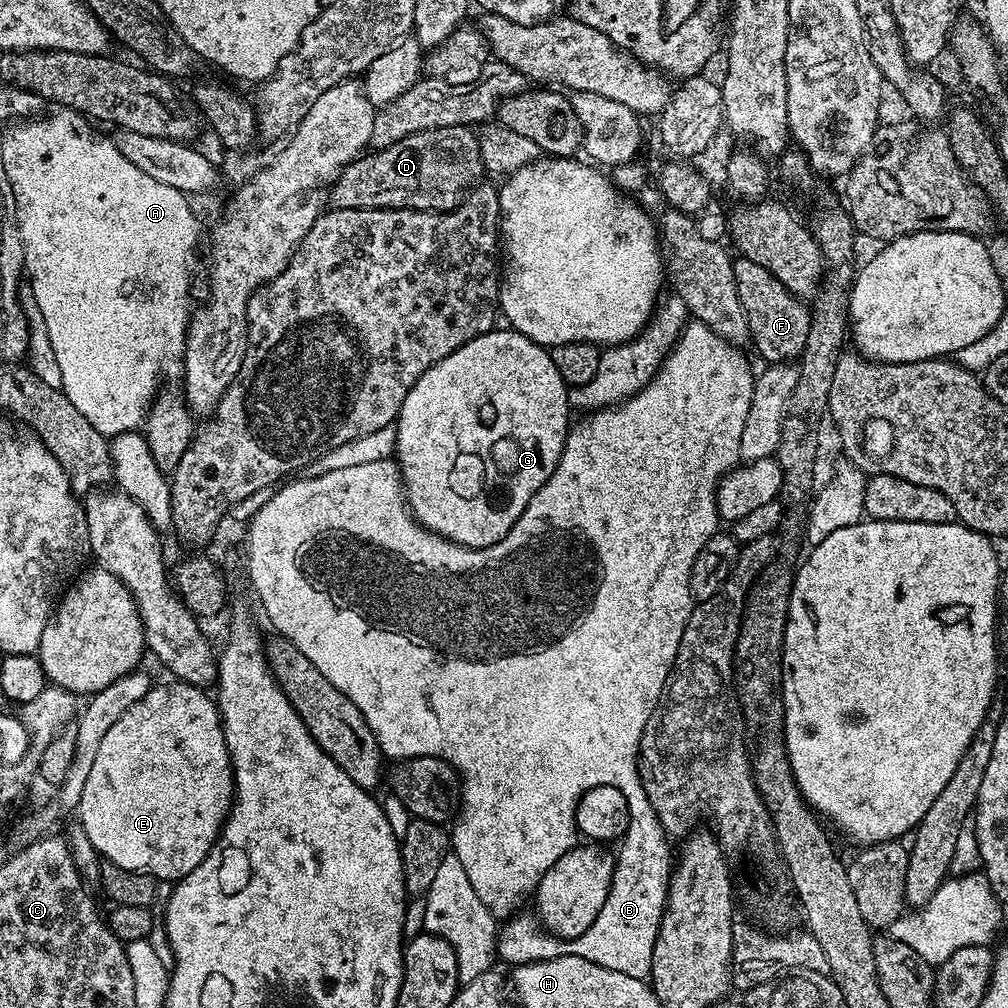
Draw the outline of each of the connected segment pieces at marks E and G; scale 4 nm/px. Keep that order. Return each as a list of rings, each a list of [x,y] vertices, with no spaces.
[[[157,683],[142,699],[134,702],[134,706],[130,706],[126,710],[126,714],[122,714],[122,718],[118,718],[118,722],[114,722],[114,726],[110,726],[109,732],[102,737],[102,742],[98,745],[98,755],[94,758],[94,767],[90,769],[90,774],[86,778],[86,787],[82,789],[78,809],[80,827],[84,829],[86,838],[90,838],[94,850],[99,852],[107,863],[118,866],[122,870],[148,872],[160,882],[181,880],[186,874],[190,874],[190,870],[194,870],[194,866],[198,866],[202,862],[202,858],[206,858],[206,854],[216,845],[216,840],[220,837],[220,829],[228,819],[234,799],[232,763],[226,750],[224,730],[220,727],[220,709],[216,707],[215,699],[209,693],[207,696],[204,693],[207,691],[195,684],[171,683]]]
[[[493,330],[482,334],[478,338],[466,342],[466,346],[454,350],[454,354],[442,358],[442,362],[430,366],[430,370],[426,370],[418,378],[418,382],[414,382],[410,394],[406,394],[400,407],[400,413],[396,415],[394,421],[396,430],[394,459],[400,465],[404,495],[408,497],[408,506],[411,508],[413,516],[420,523],[420,527],[427,528],[428,531],[436,533],[444,540],[451,540],[452,543],[461,544],[467,548],[485,548],[498,542],[507,534],[510,526],[514,526],[514,522],[518,522],[518,518],[522,518],[522,510],[526,510],[530,498],[550,478],[550,474],[554,474],[554,470],[562,458],[562,450],[570,427],[570,419],[568,420],[568,412],[570,413],[569,387],[564,383],[562,374],[558,374],[558,366],[554,366],[551,351],[545,345],[536,344],[515,330],[500,331]]]

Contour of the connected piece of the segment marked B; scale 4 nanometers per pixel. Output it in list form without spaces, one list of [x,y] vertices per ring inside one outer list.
[[[639,763],[632,767],[632,788],[622,790],[622,794],[626,794],[630,822],[627,823],[626,834],[620,839],[620,848],[616,850],[614,878],[606,902],[594,925],[589,928],[592,932],[592,956],[587,956],[586,960],[632,978],[647,979],[652,971],[654,942],[664,916],[664,902],[674,860],[668,857],[670,840],[646,798],[646,790],[638,794],[636,788],[644,788],[640,781]]]

